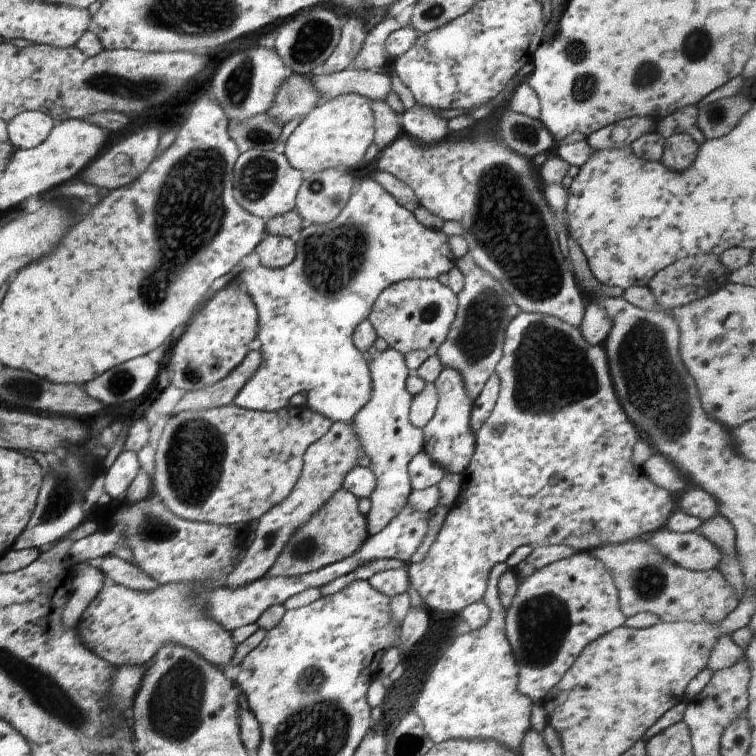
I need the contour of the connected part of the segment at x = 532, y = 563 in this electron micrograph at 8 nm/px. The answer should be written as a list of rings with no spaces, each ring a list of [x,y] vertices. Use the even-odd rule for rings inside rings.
[[[566,545],[536,547],[513,569],[513,572],[520,580],[524,580],[524,578],[528,578],[530,574],[534,574],[536,570],[540,570],[544,568],[544,566],[548,566],[548,564],[552,564],[558,560],[568,558],[577,552],[577,550]]]

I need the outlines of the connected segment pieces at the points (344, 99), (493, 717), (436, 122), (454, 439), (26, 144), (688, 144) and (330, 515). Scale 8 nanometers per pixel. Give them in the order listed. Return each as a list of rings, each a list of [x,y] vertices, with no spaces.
[[[340,94],[316,106],[296,126],[285,142],[284,154],[292,168],[303,173],[318,173],[327,168],[351,170],[359,167],[368,146],[372,144],[375,128],[371,100],[358,94]]]
[[[505,562],[496,564],[488,576],[482,601],[490,610],[486,626],[468,631],[450,643],[433,666],[413,712],[422,721],[426,736],[440,744],[456,738],[494,740],[512,752],[519,752],[524,734],[531,728],[532,698],[518,690],[518,666],[505,633],[506,609],[500,602],[498,580],[509,570]]]
[[[416,103],[412,110],[405,110],[400,116],[401,132],[420,144],[442,142],[448,136],[450,115]]]
[[[443,368],[438,378],[434,380],[434,386],[438,390],[438,406],[430,422],[422,428],[424,434],[422,452],[428,454],[447,473],[462,474],[471,461],[476,442],[470,426],[472,398],[466,394],[464,380],[456,368]]]
[[[24,111],[7,122],[9,142],[15,149],[31,149],[42,144],[56,121],[38,111]]]
[[[689,134],[669,136],[663,146],[662,164],[674,172],[684,172],[693,166],[698,149],[698,143]]]
[[[346,489],[337,490],[304,526],[300,526],[292,534],[292,538],[286,542],[276,562],[267,572],[268,578],[272,576],[292,578],[292,576],[310,574],[352,556],[369,537],[365,515],[358,510],[358,500]]]

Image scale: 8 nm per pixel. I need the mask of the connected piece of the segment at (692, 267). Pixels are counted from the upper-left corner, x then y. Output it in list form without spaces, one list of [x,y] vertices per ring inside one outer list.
[[[696,254],[694,256],[686,256],[678,262],[664,267],[660,272],[657,272],[649,280],[649,289],[656,298],[656,304],[664,310],[676,308],[691,302],[700,300],[702,296],[710,296],[712,292],[718,290],[718,286],[726,286],[730,283],[728,276],[732,274],[732,270],[726,270],[716,254]]]

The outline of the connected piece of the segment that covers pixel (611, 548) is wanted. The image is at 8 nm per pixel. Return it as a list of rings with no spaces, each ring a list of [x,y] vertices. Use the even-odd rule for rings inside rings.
[[[640,538],[629,540],[620,544],[604,545],[600,548],[591,549],[589,552],[592,558],[600,560],[604,564],[604,568],[612,574],[612,580],[618,588],[618,600],[620,610],[626,618],[635,614],[650,613],[658,616],[660,621],[675,622],[710,622],[710,624],[718,624],[728,616],[736,607],[738,607],[739,599],[734,592],[734,588],[726,582],[724,574],[718,569],[710,569],[703,571],[686,570],[668,558],[664,558],[649,540],[642,541]]]

